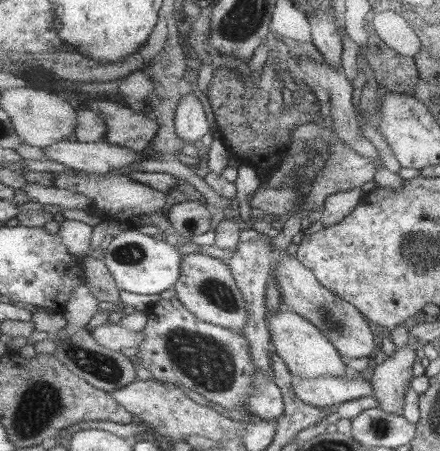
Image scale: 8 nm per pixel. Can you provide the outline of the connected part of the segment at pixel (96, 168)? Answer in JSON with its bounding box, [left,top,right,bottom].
[42,140,139,175]

